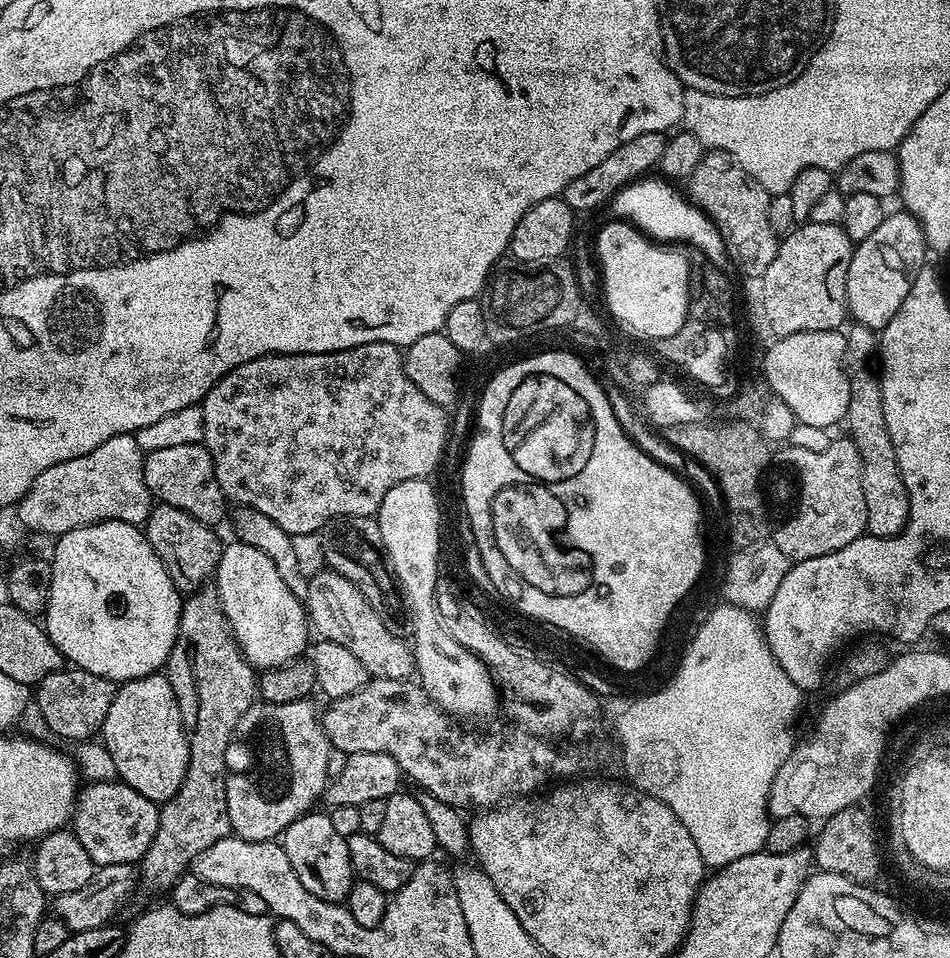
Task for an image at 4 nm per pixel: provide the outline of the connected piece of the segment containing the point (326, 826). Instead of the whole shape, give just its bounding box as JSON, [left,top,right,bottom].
[282,810,354,904]

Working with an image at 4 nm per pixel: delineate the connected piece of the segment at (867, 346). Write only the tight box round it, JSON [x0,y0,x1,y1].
[844,322,908,538]

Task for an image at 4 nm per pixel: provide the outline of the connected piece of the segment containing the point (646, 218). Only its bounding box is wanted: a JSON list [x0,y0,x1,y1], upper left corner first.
[608,178,735,275]

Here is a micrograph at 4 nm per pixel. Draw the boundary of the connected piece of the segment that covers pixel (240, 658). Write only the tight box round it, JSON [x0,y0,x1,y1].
[138,586,258,890]

